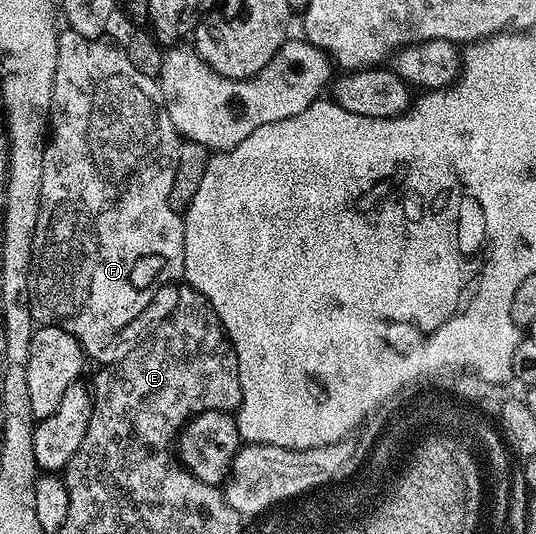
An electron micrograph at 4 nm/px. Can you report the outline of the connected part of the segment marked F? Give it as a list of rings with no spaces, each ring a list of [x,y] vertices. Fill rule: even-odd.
[[[69,28],[64,29],[59,34],[59,43],[57,44],[57,68],[55,69],[55,79],[53,80],[53,96],[51,97],[51,117],[49,119],[49,141],[43,152],[43,171],[41,172],[41,196],[39,197],[39,215],[35,225],[35,238],[31,242],[31,269],[29,271],[29,309],[31,312],[32,323],[39,326],[58,326],[62,325],[65,332],[69,332],[73,337],[79,339],[83,346],[84,355],[88,359],[99,358],[107,350],[107,345],[114,340],[115,334],[119,334],[126,328],[130,322],[135,322],[151,306],[151,301],[155,298],[155,293],[162,288],[166,282],[178,283],[183,278],[183,220],[182,217],[169,204],[169,188],[173,188],[173,172],[179,163],[179,148],[181,145],[181,136],[175,131],[175,125],[169,120],[167,108],[163,105],[163,95],[159,92],[158,81],[152,75],[145,72],[137,72],[133,64],[129,64],[126,53],[115,46],[110,46],[107,40],[97,38],[86,38]]]

